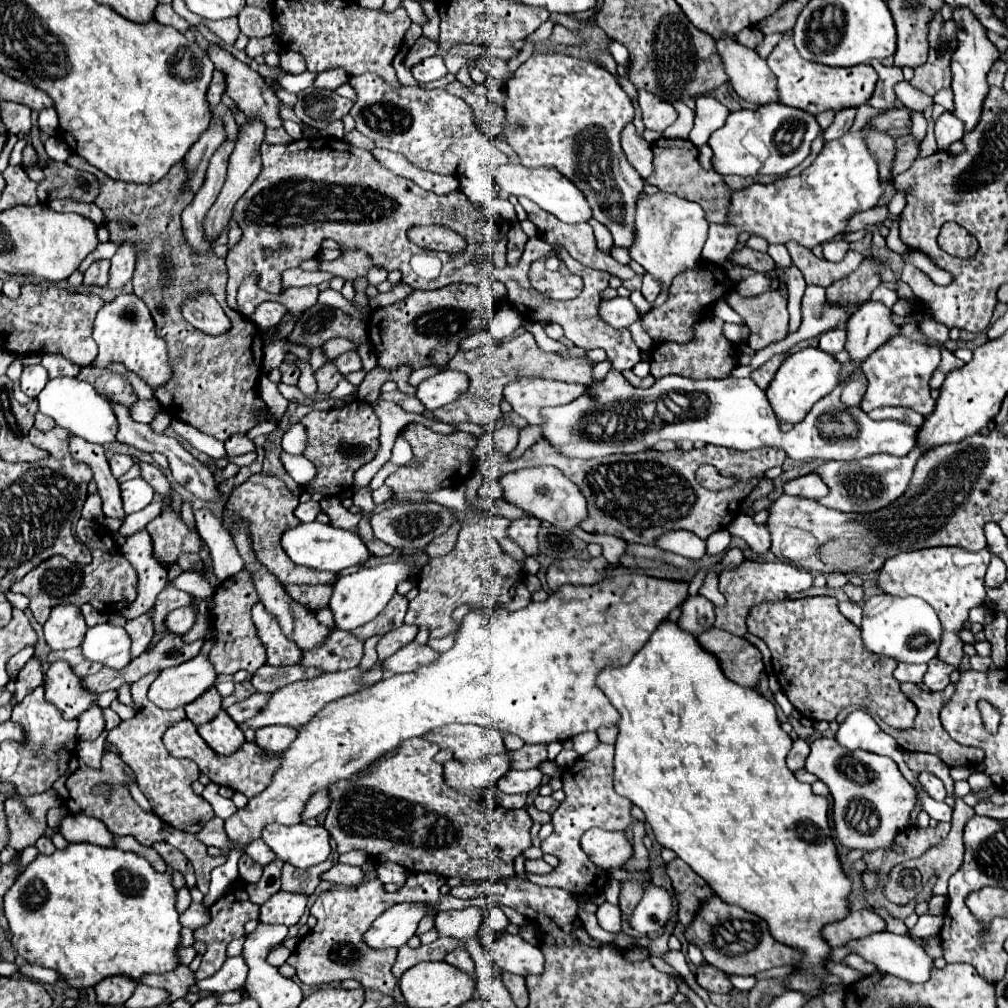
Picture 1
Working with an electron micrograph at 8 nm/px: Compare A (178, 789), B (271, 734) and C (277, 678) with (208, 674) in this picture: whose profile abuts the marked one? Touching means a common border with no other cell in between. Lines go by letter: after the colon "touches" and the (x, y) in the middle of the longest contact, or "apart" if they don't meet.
A: touches (165, 708)
B: apart
C: apart

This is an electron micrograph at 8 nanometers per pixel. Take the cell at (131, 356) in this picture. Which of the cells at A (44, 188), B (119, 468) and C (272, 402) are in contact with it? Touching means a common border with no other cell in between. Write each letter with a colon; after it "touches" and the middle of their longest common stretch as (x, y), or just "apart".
A: apart
B: apart
C: apart

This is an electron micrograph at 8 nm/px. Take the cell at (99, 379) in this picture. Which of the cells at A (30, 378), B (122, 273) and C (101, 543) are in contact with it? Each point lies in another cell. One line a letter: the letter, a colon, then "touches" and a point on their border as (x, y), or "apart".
A: apart
B: apart
C: apart

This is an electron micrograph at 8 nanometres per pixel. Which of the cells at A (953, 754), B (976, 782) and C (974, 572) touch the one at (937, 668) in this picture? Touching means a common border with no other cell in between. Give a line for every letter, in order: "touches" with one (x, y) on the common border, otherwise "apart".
A: touches (939, 690)
B: apart
C: touches (945, 662)

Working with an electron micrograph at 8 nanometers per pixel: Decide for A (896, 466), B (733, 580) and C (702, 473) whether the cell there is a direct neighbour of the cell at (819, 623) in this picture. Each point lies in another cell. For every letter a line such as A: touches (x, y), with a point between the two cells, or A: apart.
A: apart
B: touches (758, 605)
C: apart

